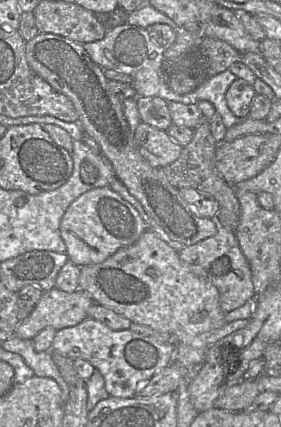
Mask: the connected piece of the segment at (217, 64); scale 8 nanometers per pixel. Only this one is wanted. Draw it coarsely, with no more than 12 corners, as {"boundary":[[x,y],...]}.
{"boundary":[[204,36],[167,62],[164,78],[184,95],[240,61],[227,42]]}

